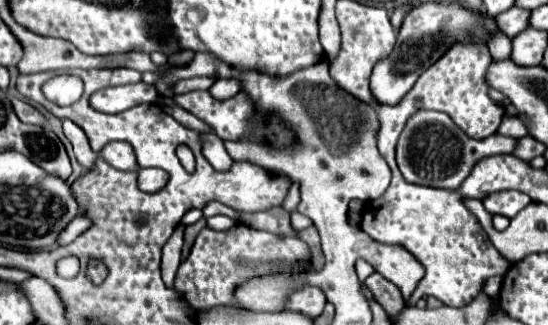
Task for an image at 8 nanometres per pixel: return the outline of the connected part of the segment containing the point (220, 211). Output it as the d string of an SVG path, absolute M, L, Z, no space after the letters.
M208 203L204 207L204 217L214 217L214 215L227 215L236 222L239 221L236 211L222 203Z

